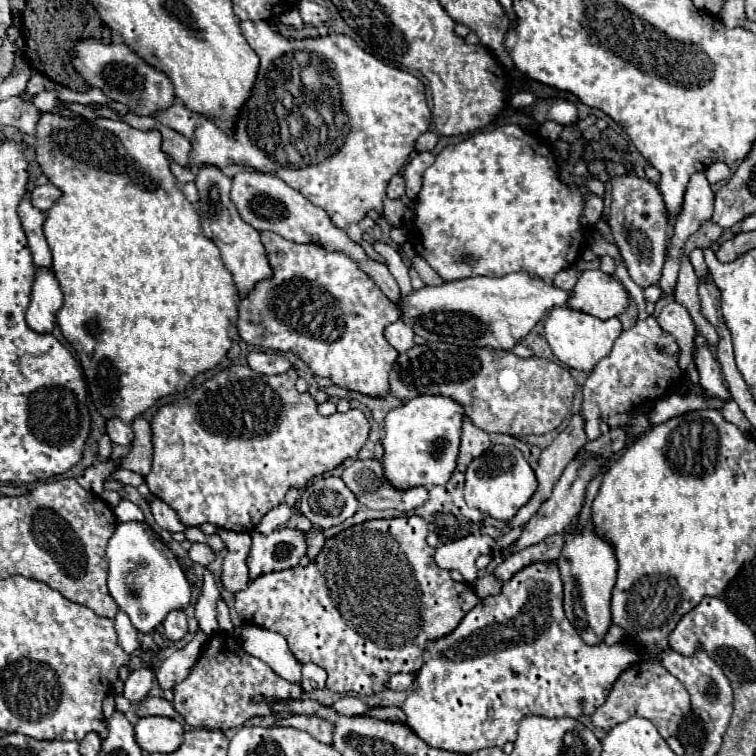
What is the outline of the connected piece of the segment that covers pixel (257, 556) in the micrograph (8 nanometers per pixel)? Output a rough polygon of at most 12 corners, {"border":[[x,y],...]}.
{"border":[[251,533],[249,581],[299,563],[305,533]]}

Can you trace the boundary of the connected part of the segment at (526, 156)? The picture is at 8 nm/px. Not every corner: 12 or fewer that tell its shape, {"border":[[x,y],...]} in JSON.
{"border":[[517,125],[445,147],[411,245],[445,281],[551,283],[585,187]]}

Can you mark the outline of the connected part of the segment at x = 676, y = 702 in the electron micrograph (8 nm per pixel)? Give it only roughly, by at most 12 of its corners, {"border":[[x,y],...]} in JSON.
{"border":[[629,667],[593,713],[609,731],[649,719],[663,739],[691,711],[689,693],[667,669]]}

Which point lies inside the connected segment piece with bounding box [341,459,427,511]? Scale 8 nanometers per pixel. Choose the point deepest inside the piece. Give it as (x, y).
(365, 477)

